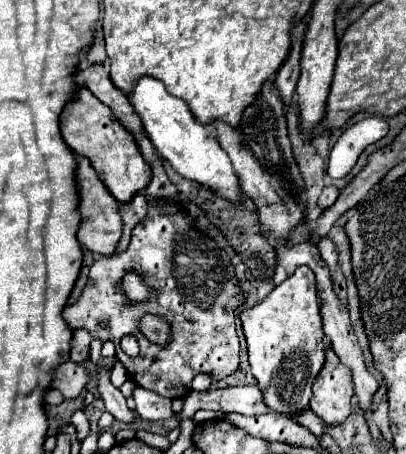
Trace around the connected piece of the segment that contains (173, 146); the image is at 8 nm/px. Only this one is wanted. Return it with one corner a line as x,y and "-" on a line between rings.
140,76
132,84
132,90
126,94
126,98
130,100
134,112
140,116
142,128
158,154
168,160
178,174
216,190
230,202
238,200
238,178
228,154
220,148
216,140
214,128
200,124
184,100
168,94
164,84
152,76

